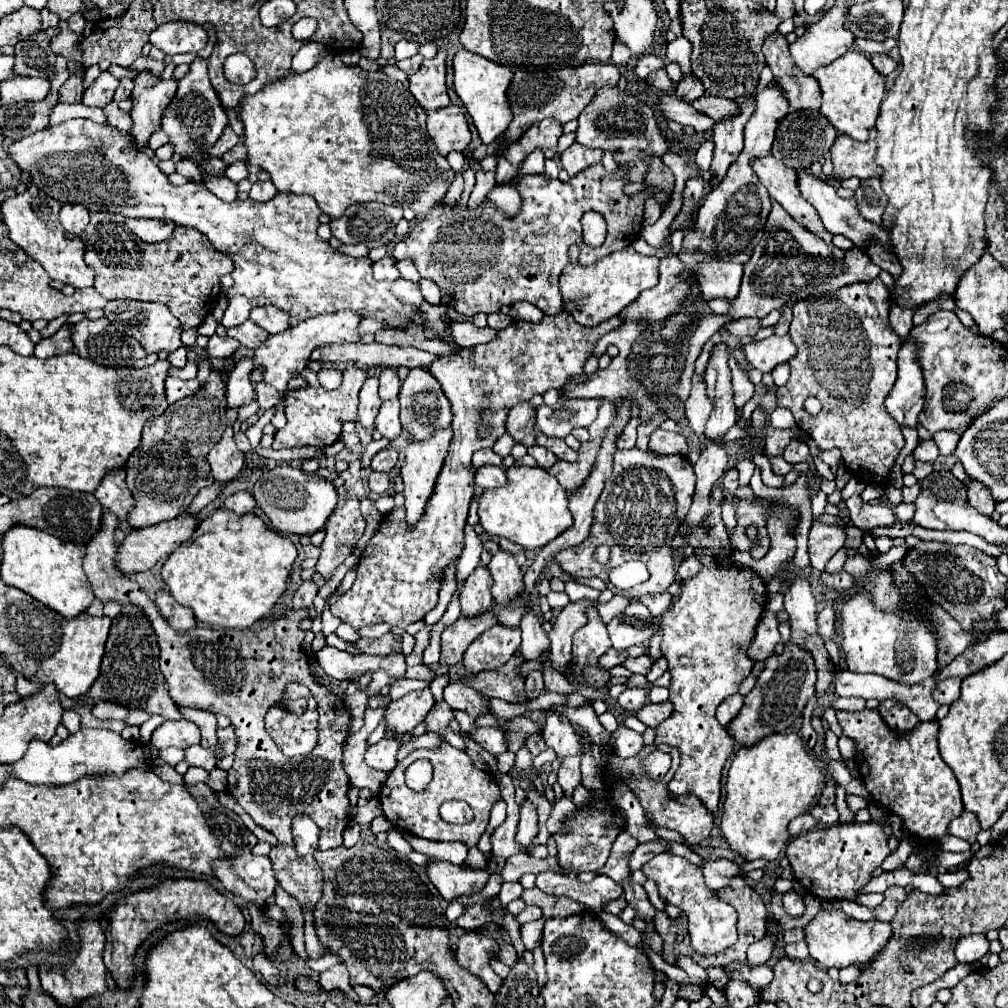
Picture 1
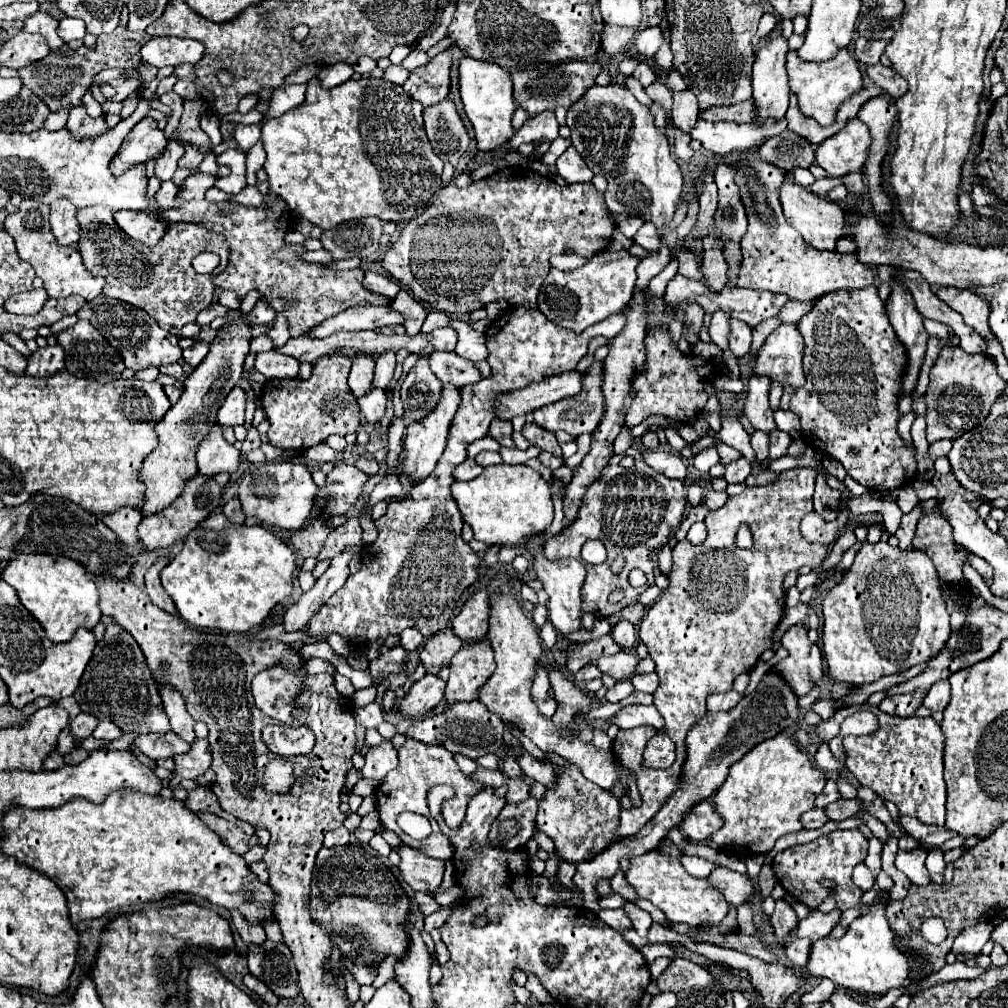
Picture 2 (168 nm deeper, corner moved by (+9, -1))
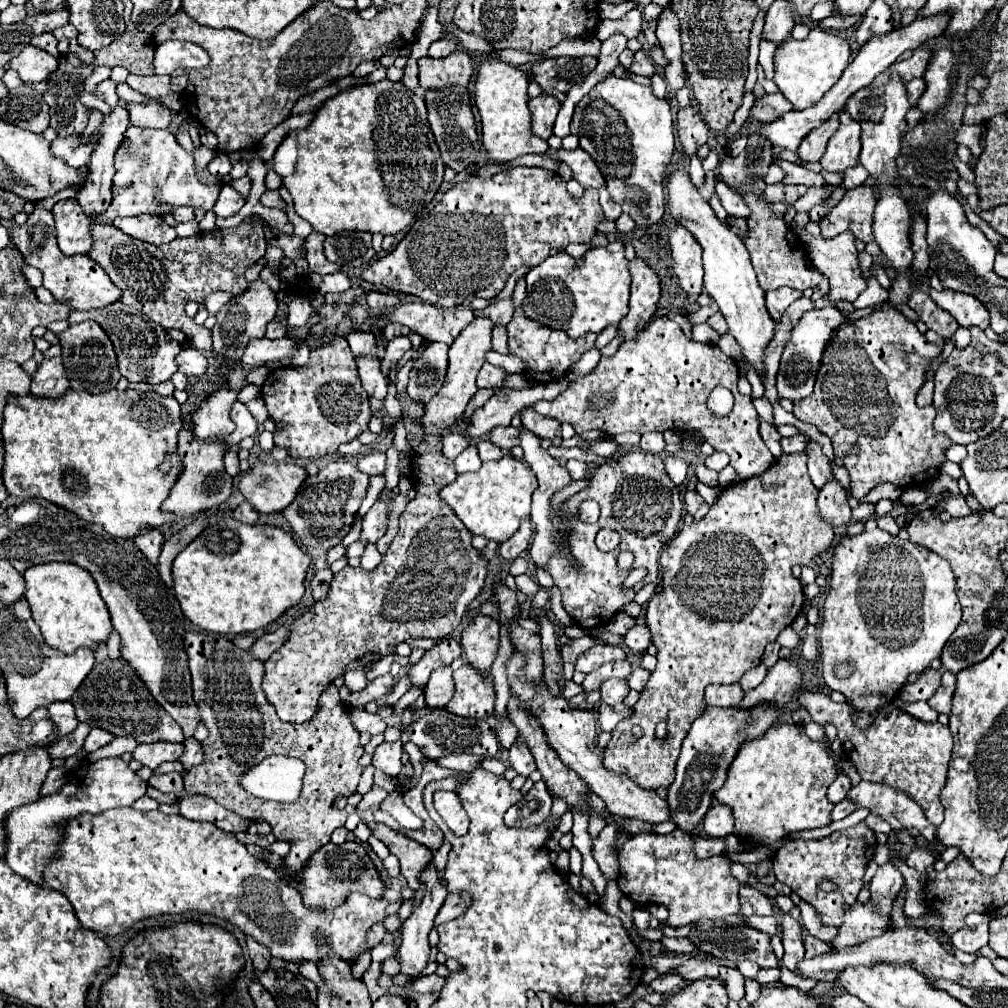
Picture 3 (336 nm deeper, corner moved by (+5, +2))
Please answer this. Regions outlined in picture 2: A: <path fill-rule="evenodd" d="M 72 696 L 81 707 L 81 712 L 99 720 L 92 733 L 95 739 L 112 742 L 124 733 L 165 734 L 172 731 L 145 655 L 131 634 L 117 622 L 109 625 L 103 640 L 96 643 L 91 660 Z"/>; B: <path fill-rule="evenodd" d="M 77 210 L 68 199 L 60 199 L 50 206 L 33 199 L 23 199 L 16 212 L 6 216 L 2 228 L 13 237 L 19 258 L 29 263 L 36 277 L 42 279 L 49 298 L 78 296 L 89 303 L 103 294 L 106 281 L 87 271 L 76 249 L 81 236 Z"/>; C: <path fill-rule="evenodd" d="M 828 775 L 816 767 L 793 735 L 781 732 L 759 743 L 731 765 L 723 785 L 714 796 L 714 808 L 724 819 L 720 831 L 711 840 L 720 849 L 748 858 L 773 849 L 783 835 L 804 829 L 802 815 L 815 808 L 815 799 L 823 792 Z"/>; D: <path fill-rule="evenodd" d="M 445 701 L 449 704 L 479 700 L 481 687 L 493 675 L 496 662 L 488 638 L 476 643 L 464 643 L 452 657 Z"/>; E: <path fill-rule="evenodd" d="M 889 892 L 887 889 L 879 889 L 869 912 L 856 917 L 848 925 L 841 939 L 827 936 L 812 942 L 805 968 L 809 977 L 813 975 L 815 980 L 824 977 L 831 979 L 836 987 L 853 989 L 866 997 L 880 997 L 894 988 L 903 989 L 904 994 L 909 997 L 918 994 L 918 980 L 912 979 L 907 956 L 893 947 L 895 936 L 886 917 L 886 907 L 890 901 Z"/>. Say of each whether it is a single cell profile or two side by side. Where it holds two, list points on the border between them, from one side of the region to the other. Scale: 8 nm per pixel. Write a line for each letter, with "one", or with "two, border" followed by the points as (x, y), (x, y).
A: two, border (100, 722), (104, 718), (108, 718), (123, 734)
B: two, border (50, 206), (48, 221), (54, 239), (61, 245), (75, 246)
C: one
D: one
E: one

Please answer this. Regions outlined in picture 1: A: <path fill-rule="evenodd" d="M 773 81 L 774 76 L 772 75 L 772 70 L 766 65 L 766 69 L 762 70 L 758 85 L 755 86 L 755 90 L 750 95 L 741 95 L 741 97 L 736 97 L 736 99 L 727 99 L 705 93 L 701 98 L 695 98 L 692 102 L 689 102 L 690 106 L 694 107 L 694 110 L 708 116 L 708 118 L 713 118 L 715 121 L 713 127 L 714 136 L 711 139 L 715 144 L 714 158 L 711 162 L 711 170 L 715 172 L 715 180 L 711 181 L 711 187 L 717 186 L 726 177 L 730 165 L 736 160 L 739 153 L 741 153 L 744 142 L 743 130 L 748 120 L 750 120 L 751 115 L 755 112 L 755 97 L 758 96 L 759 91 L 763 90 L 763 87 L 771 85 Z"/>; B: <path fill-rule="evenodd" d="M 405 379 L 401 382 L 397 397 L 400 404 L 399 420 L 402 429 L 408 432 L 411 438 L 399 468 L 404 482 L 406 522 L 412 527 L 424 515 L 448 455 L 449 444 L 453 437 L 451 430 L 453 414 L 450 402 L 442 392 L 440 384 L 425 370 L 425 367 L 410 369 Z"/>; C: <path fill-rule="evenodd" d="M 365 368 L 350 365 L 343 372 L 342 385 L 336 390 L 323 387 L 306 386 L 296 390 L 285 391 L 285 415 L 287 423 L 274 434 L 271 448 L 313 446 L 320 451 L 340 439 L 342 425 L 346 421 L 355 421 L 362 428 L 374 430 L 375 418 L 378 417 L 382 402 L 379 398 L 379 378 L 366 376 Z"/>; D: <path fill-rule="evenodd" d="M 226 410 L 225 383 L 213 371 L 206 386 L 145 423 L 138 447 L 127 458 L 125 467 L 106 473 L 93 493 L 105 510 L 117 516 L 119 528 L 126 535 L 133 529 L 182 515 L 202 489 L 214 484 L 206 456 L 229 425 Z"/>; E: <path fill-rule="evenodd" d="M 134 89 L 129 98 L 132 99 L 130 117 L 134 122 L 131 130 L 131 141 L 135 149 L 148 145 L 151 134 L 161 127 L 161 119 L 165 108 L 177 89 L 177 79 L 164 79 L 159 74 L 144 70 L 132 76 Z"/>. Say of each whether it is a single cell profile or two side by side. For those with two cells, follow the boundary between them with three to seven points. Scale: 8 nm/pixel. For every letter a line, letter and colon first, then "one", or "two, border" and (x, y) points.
A: two, border (734, 99), (737, 112), (715, 121)
B: two, border (450, 427), (437, 429), (423, 441), (410, 440)
C: two, border (368, 377), (359, 389), (355, 421)
D: two, border (124, 468), (124, 481), (132, 498), (132, 505), (127, 513), (126, 521), (132, 529)
E: one

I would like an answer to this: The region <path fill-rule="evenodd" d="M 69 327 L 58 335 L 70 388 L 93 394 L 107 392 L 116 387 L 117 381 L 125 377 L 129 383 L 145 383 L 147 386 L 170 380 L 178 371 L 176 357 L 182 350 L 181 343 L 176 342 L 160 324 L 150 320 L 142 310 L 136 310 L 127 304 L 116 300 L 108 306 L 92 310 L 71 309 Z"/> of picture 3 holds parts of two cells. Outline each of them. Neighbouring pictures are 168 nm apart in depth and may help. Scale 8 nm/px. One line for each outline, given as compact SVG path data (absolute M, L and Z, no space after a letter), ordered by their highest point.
M116 300L108 306L103 308L97 308L92 310L75 310L71 309L69 316L69 325L75 323L84 322L84 320L93 320L103 328L104 332L109 336L109 340L113 343L115 355L117 355L118 368L121 373L121 377L125 377L129 383L145 383L147 386L159 384L166 380L170 380L171 376L178 371L176 357L182 350L181 343L176 342L171 338L165 331L165 328L161 327L160 324L150 320L142 310L136 310L127 304Z
M84 320L81 323L69 325L58 335L62 353L62 362L65 367L70 388L77 391L85 391L93 394L107 392L116 387L121 378L118 368L117 355L113 343L103 328L93 320Z

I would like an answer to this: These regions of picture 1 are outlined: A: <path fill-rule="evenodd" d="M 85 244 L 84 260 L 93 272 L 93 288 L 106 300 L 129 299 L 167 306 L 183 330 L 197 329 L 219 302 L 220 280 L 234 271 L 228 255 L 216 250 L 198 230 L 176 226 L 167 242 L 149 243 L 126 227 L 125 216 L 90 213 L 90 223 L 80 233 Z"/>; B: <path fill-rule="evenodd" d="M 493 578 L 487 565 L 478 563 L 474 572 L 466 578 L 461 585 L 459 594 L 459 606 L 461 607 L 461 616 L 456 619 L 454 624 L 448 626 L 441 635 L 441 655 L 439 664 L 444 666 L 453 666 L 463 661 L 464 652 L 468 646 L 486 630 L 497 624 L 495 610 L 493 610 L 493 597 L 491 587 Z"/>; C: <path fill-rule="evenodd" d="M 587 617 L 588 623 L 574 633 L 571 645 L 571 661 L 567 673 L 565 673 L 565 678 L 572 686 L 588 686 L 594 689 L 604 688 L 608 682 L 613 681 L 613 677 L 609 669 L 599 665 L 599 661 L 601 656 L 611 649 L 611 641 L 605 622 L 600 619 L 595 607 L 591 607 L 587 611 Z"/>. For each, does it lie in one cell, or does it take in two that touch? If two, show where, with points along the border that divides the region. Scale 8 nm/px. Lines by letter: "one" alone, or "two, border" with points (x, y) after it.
A: one
B: two, border (492, 607), (475, 616), (461, 615)
C: one

